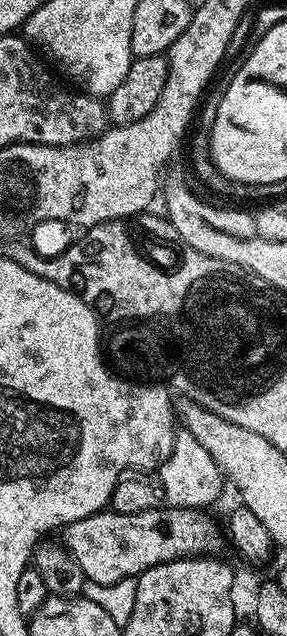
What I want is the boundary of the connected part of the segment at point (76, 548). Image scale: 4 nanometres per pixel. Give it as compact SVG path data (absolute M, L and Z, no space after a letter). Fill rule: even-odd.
M158 506L147 511L133 514L117 513L104 510L83 520L71 522L66 526L64 538L66 547L70 550L85 577L90 582L101 585L111 585L125 578L138 577L149 567L161 563L173 562L176 559L198 557L208 553L209 544L217 540L217 530L212 520L203 510L179 509L177 507Z

